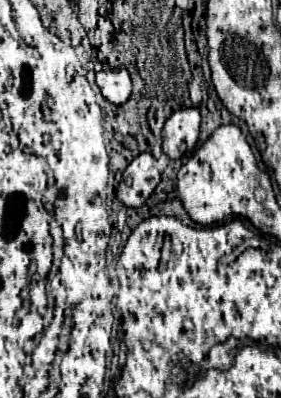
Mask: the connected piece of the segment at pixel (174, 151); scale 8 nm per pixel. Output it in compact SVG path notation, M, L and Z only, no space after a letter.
M194 107L174 111L162 129L162 151L170 159L182 159L184 151L182 145L186 145L186 151L192 151L196 147L200 133L200 113Z

